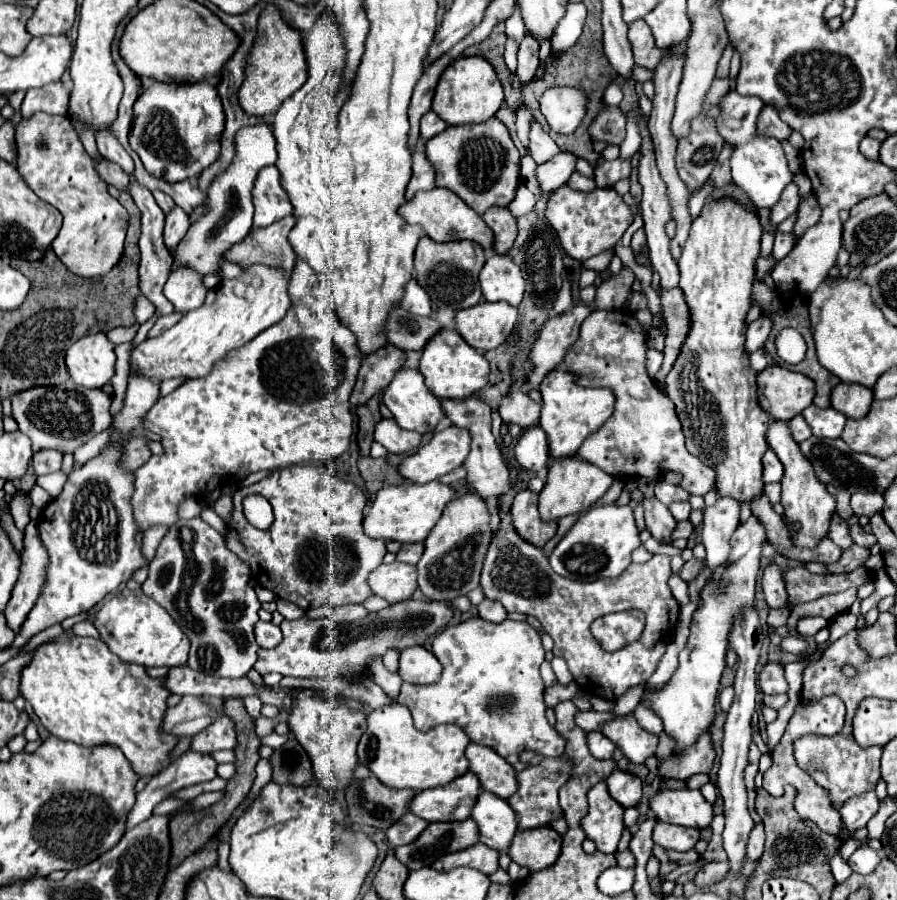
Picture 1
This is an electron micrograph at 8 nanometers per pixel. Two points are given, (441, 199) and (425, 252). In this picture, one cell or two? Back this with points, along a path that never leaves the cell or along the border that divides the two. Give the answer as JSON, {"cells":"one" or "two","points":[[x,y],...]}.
{"cells":"two","points":[[424,235],[440,243],[472,240],[480,244],[486,253]]}

